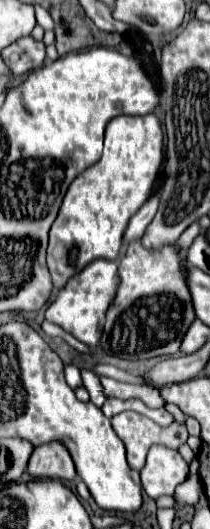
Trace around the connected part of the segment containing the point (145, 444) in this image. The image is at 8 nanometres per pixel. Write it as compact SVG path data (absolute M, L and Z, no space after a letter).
M121 412L111 418L111 426L123 440L127 448L127 462L133 470L143 468L145 456L153 444L179 448L187 442L187 428L177 420L171 426L163 428L137 412Z

